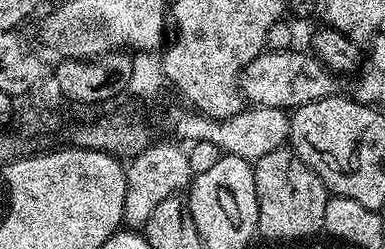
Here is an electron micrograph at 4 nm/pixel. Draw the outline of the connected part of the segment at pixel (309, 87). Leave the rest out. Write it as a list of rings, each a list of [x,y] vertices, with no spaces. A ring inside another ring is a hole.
[[[293,47],[270,49],[247,63],[239,80],[244,100],[250,106],[262,105],[292,111],[300,105],[315,103],[338,92],[338,78],[326,69],[323,62],[318,61],[312,52],[296,53],[295,50]]]

